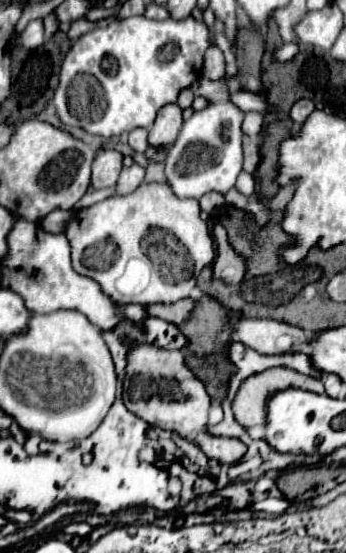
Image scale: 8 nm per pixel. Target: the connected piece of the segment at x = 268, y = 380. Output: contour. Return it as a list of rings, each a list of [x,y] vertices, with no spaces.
[[[274,367],[260,375],[252,375],[252,379],[246,379],[232,403],[234,415],[242,427],[252,425],[266,425],[268,417],[268,401],[274,393],[298,387],[312,393],[324,393],[324,383],[320,379],[302,375],[292,369]]]

